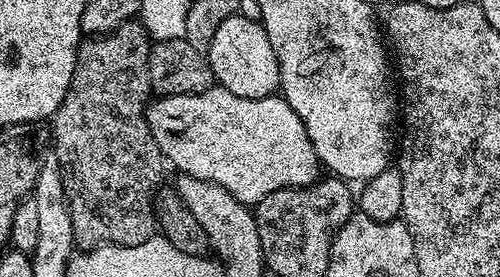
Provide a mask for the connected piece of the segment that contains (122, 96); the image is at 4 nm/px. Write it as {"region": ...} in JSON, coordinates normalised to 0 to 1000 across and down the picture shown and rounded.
{"region":[[[276,65],[262,69],[256,83],[246,83],[234,105],[226,105],[216,119],[216,126],[168,137],[158,162],[154,220],[146,249],[146,292],[138,292],[138,321],[106,419],[106,448],[110,444],[110,527],[106,527],[106,549],[118,574],[128,650],[138,653],[138,736],[148,888],[164,899],[168,910],[186,906],[192,892],[208,884],[252,884],[264,892],[266,884],[298,877],[314,834],[310,765],[306,758],[306,708],[320,671],[316,661],[318,643],[326,632],[330,578],[322,538],[314,538],[314,509],[306,509],[306,480],[298,466],[290,412],[298,383],[294,343],[300,347],[304,339],[302,296],[298,292],[298,191],[302,188],[304,152],[298,116],[286,101],[284,79]]]}

